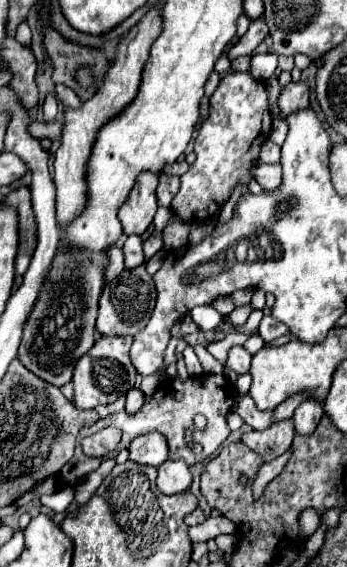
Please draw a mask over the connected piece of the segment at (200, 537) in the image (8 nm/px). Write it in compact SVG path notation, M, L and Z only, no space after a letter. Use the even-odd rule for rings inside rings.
M223 515L207 517L201 525L189 527L189 537L191 537L193 543L215 539L221 533L235 533L235 525L227 517L223 517Z

